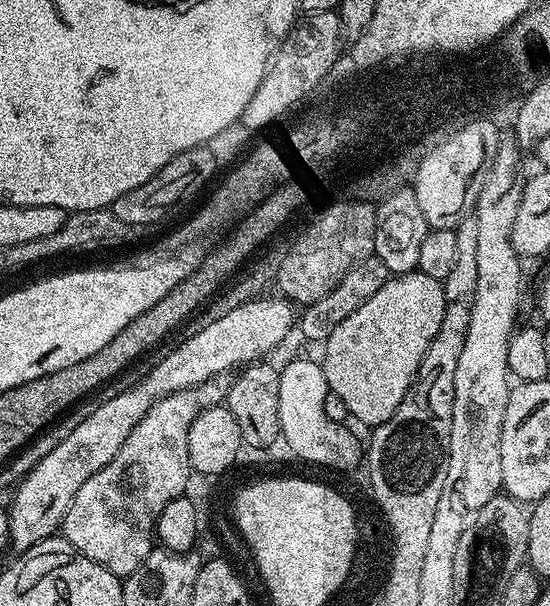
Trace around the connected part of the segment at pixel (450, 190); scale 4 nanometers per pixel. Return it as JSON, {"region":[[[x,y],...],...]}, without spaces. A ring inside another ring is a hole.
{"region":[[[471,129],[455,136],[452,144],[446,144],[440,149],[434,148],[432,153],[419,164],[413,187],[417,202],[421,206],[421,214],[425,214],[431,228],[445,228],[459,220],[455,209],[459,208],[462,199],[463,180],[476,175],[475,171],[478,170],[482,160],[484,163],[485,148],[480,143],[480,131]]]}

